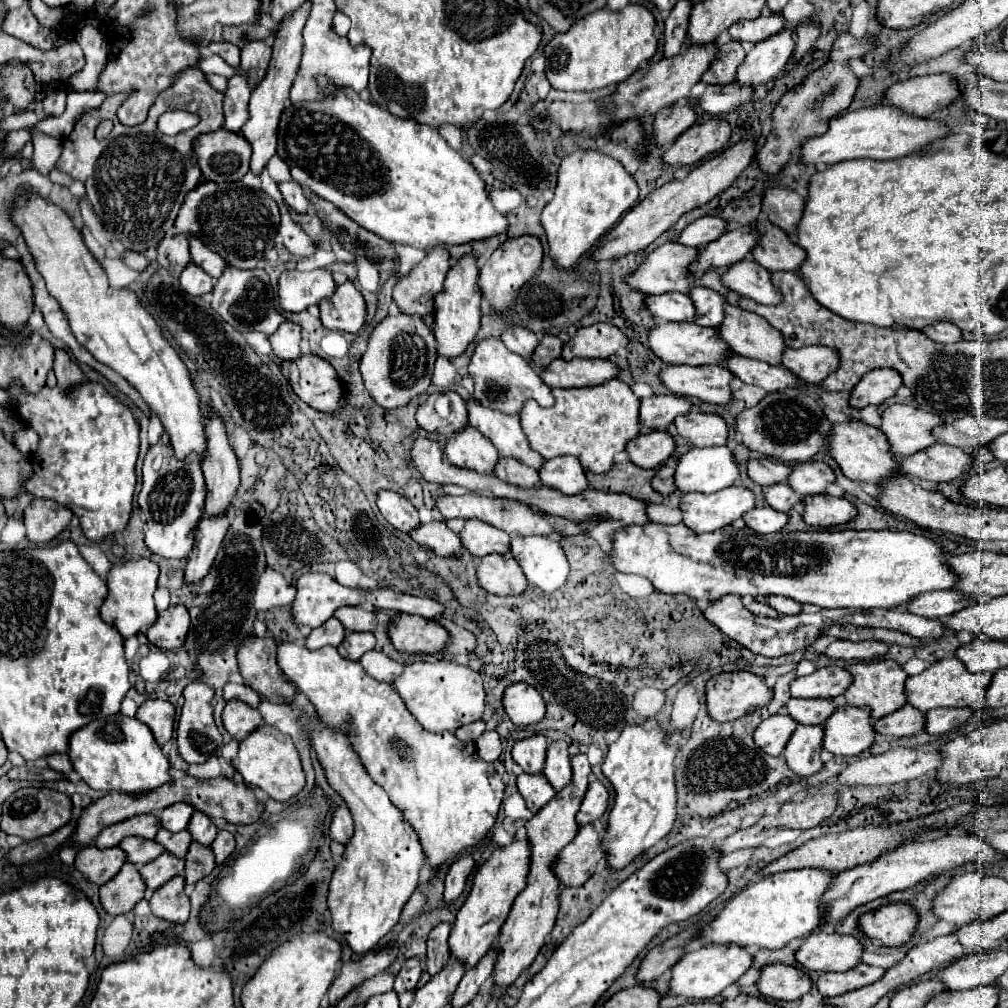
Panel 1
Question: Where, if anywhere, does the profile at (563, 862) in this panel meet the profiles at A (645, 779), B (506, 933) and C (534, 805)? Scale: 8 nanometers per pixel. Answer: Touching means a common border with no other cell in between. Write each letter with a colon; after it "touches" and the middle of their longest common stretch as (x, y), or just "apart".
A: touches (602, 848)
B: touches (558, 855)
C: apart

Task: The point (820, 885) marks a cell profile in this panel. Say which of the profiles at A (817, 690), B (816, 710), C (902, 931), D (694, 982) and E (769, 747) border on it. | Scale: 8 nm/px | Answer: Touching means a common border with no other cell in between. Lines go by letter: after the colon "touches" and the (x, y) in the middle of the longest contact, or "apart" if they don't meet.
A: apart
B: apart
C: apart
D: touches (726, 943)
E: apart

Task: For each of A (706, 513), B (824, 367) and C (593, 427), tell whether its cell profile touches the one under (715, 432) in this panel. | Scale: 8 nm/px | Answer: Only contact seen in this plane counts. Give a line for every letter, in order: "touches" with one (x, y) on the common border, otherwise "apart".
A: apart
B: apart
C: apart

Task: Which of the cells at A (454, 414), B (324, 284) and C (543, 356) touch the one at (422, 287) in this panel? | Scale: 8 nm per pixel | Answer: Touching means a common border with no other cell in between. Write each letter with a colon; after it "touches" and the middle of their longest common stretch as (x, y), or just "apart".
A: apart
B: apart
C: apart

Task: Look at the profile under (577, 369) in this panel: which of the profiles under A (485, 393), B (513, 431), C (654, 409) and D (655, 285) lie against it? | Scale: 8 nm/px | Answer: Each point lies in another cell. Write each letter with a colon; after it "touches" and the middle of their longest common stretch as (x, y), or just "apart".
A: touches (543, 380)
B: apart
C: apart
D: apart

